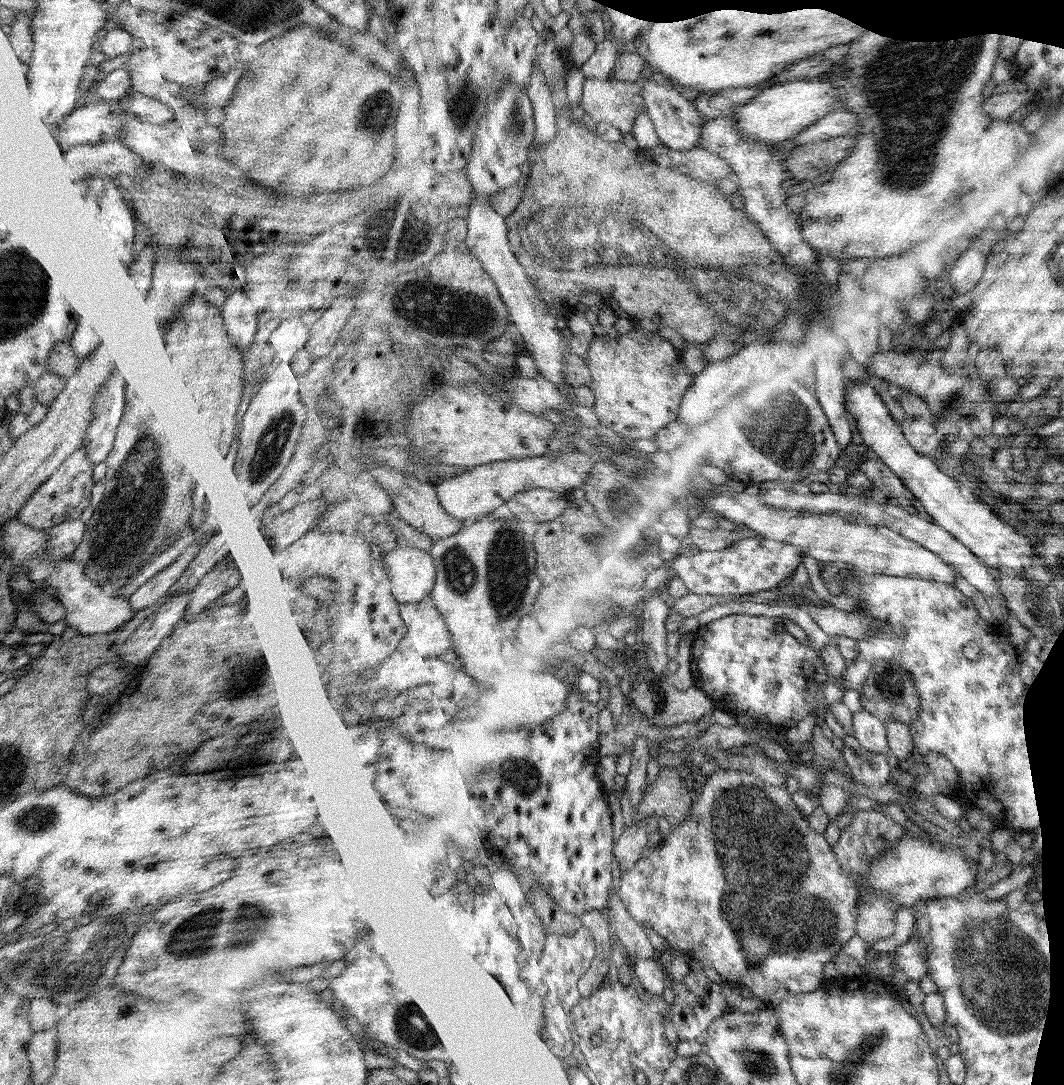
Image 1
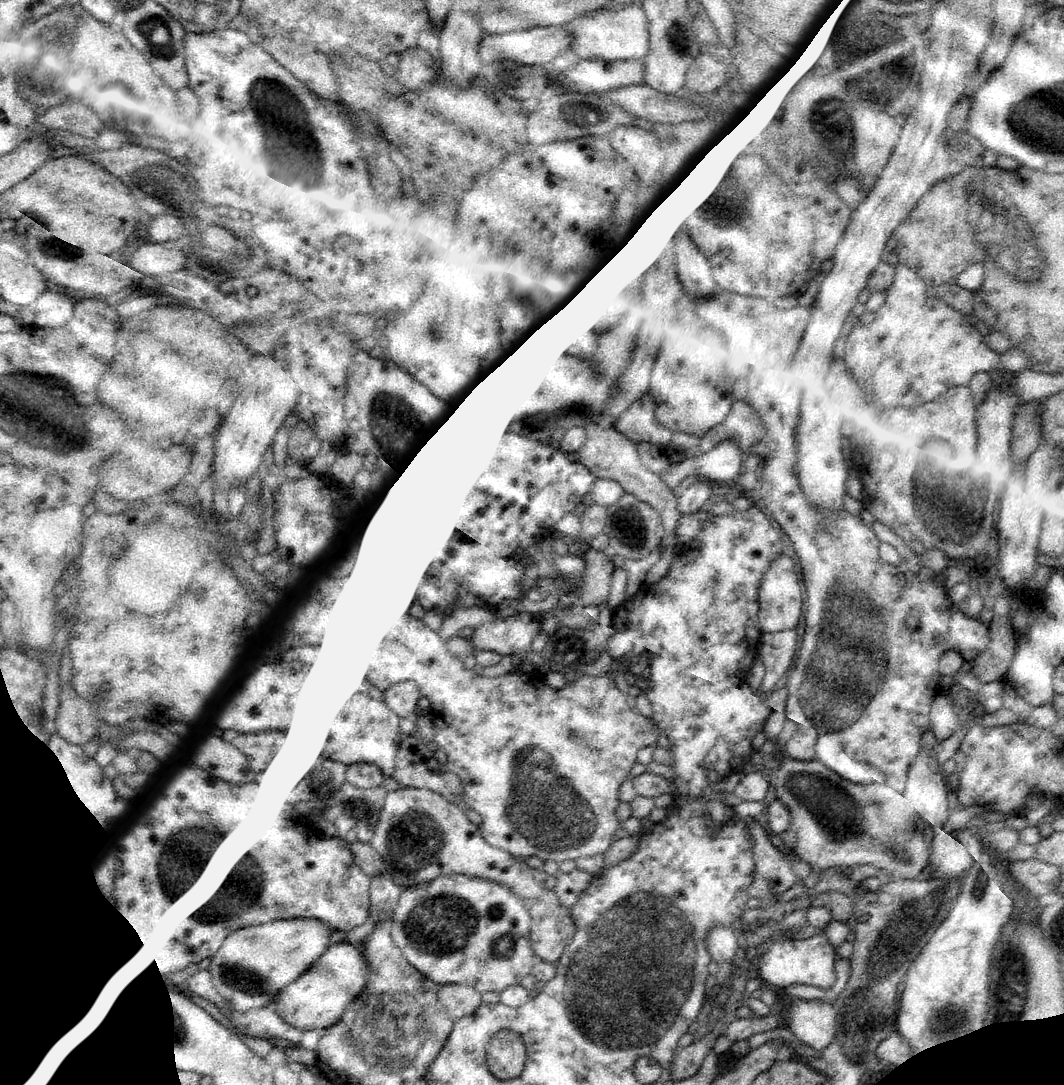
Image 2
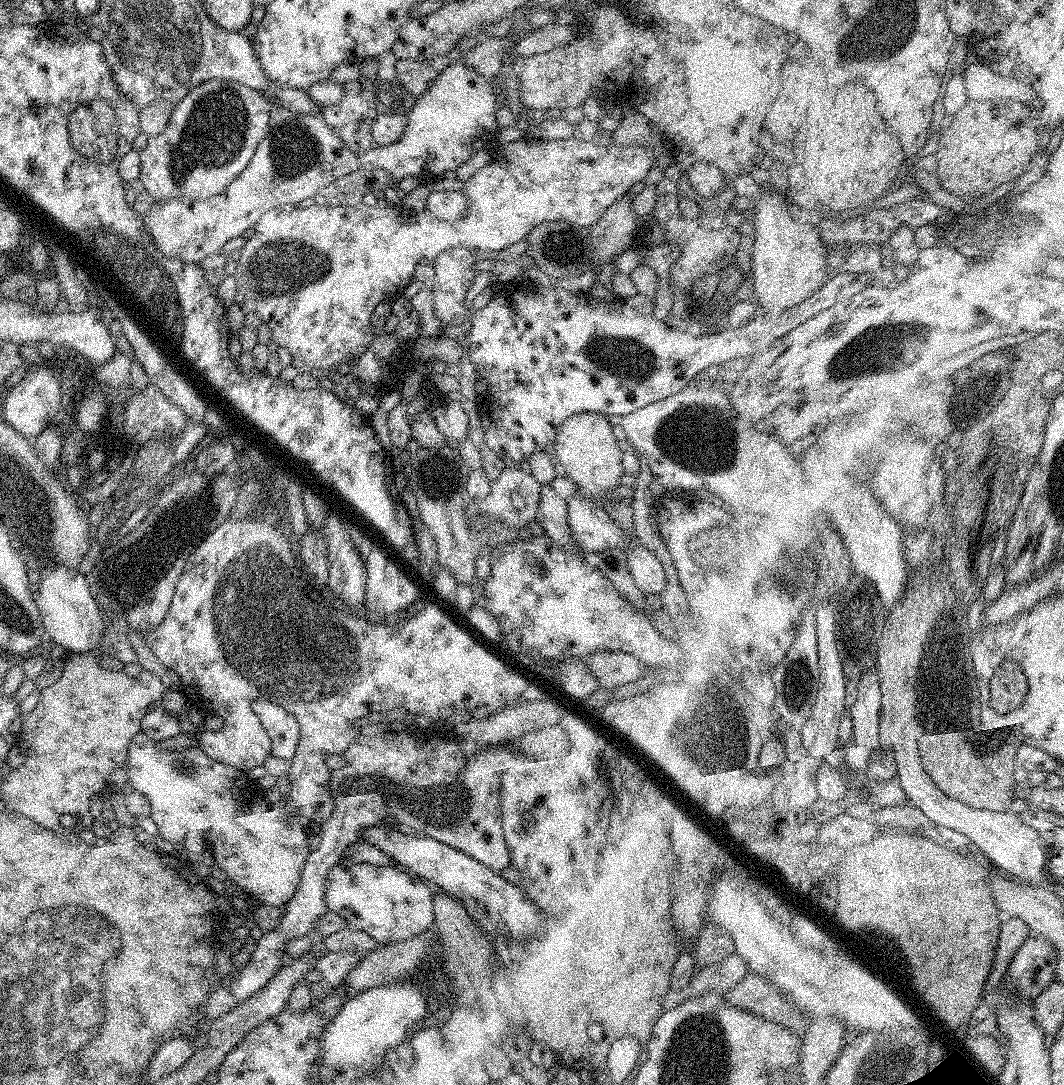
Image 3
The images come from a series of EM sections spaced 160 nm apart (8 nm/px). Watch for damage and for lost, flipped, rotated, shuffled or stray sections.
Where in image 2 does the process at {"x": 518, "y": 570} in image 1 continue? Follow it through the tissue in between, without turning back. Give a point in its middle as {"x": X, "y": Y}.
{"x": 550, "y": 391}

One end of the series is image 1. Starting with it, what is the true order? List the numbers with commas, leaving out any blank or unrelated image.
1, 2, 3

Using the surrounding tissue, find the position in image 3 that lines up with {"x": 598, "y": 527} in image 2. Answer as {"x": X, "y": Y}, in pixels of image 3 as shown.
{"x": 452, "y": 441}

